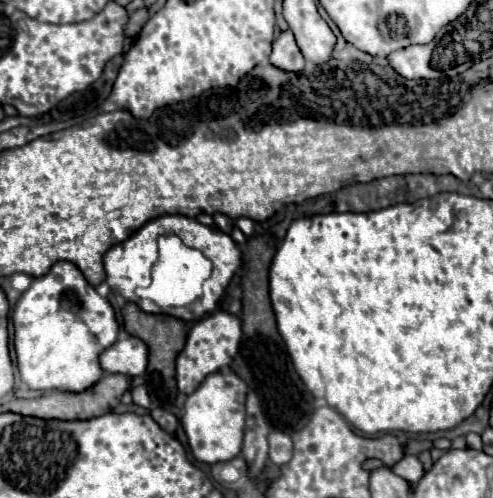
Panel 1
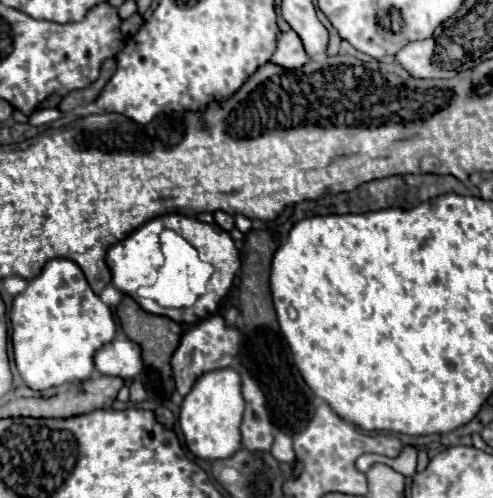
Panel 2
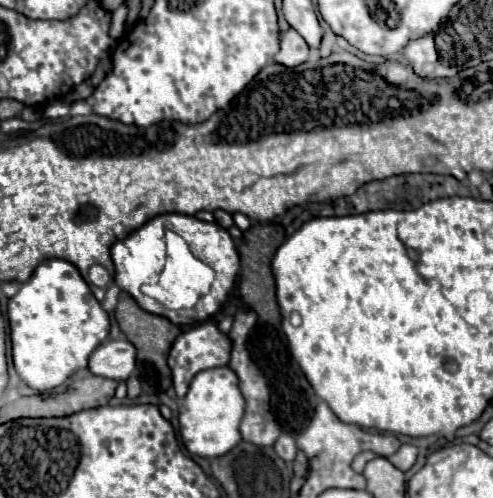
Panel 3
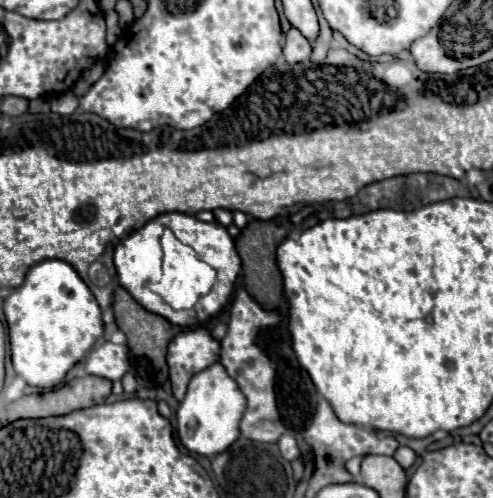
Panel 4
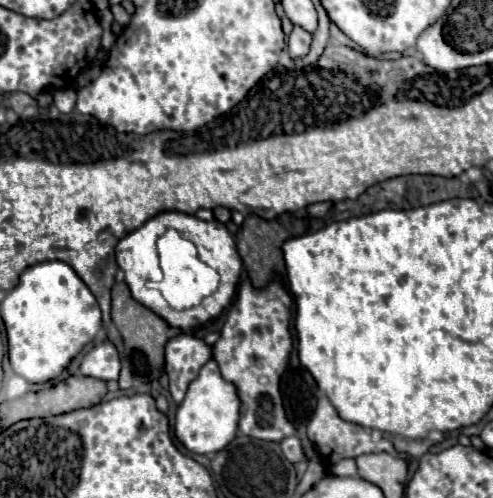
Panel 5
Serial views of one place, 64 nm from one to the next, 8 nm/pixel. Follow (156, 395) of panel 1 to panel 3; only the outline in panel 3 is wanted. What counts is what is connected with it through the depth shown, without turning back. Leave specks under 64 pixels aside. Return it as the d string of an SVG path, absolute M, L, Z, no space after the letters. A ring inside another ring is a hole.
M120 292L114 316L116 316L116 322L118 322L120 330L126 334L126 338L136 348L136 366L138 366L138 372L140 372L138 378L140 378L144 390L150 392L150 394L166 390L172 384L172 376L170 376L170 368L166 364L166 358L168 358L168 350L170 350L174 338L180 334L180 326L172 324L164 316L156 316L156 314L150 314L150 312L142 310L136 304L136 300L126 292Z

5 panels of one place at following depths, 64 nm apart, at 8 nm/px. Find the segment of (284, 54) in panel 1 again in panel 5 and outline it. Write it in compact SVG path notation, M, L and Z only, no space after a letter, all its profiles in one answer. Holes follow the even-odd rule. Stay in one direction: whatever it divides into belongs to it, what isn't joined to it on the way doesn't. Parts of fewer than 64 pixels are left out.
M294 26L290 38L288 38L288 52L290 56L296 60L296 58L302 58L308 48L310 48L310 42L312 42L312 34L310 32L304 32L304 28L300 26Z

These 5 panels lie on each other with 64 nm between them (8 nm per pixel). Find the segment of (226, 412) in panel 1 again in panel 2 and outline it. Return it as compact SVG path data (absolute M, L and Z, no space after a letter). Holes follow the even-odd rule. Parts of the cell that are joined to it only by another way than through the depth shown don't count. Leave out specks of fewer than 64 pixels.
M232 368L212 370L200 376L192 392L184 396L180 408L180 428L188 450L202 460L220 460L232 456L240 448L240 422L244 414L244 398L240 392L240 374Z

